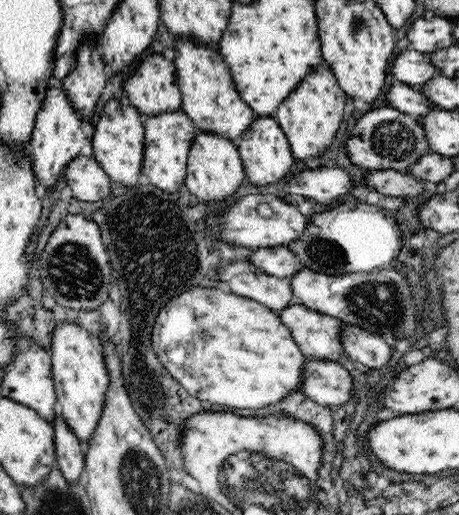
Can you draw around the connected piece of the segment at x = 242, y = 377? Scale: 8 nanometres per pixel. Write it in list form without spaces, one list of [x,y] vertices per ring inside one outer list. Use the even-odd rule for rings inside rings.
[[[190,289],[186,293],[182,293],[182,297],[176,297],[174,301],[170,301],[170,305],[166,305],[166,309],[162,309],[162,313],[158,313],[158,321],[154,325],[152,331],[152,345],[158,353],[158,359],[162,365],[170,371],[170,375],[196,399],[200,401],[208,401],[209,403],[226,405],[226,407],[234,407],[238,409],[262,409],[272,404],[277,404],[279,401],[285,400],[292,392],[300,391],[301,383],[305,378],[305,365],[309,357],[302,353],[299,345],[296,343],[292,332],[284,323],[282,323],[279,312],[274,311],[257,303],[256,301],[247,299],[232,293],[226,293],[221,289]]]

